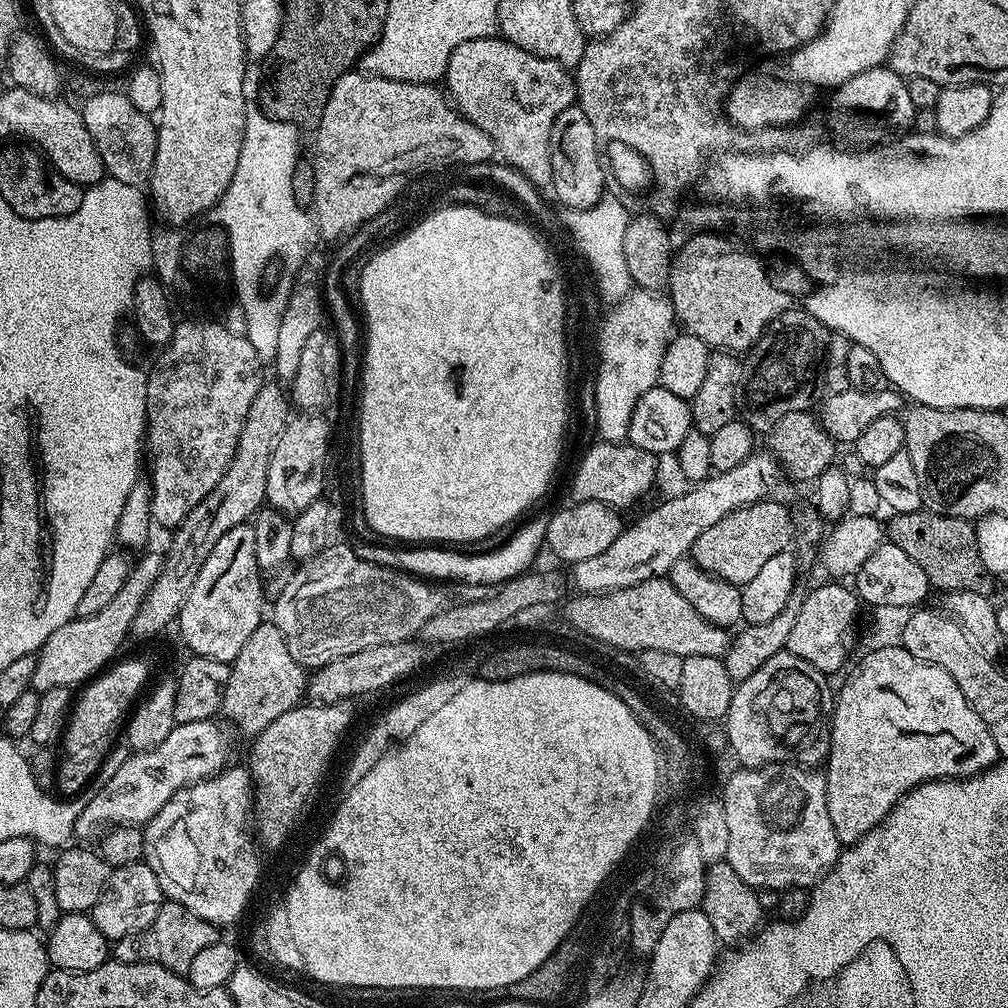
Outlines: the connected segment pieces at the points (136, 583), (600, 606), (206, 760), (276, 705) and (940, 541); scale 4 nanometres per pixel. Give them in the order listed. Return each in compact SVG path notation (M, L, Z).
M159 551L147 552L143 553L145 556L141 560L137 559L133 563L131 576L122 586L122 590L118 590L110 606L98 610L98 614L76 616L70 622L66 622L66 626L58 626L58 630L54 630L50 638L46 638L36 656L31 691L42 693L54 690L54 686L75 689L91 681L97 673L113 663L112 655L123 646L124 639L129 639L134 614L138 614L146 594L150 594L154 582L158 582L158 574L162 574L163 555Z
M651 576L638 586L613 592L576 594L563 605L563 619L569 621L578 633L586 634L622 652L639 654L646 650L667 650L679 656L724 657L732 644L729 629L718 626L702 616L662 576Z
M211 719L177 724L170 730L170 734L166 734L166 742L145 752L129 755L122 766L119 766L114 778L106 783L106 788L91 799L90 804L74 821L75 835L88 840L91 836L99 837L109 826L143 826L148 823L149 818L158 814L158 810L162 810L162 806L166 806L166 802L170 802L170 798L174 798L178 790L182 790L187 784L197 784L199 780L208 780L223 772L229 763L228 748L224 745L224 736L216 723L215 719Z
M262 622L230 665L230 678L222 698L222 716L233 720L244 732L255 734L266 730L274 718L286 714L305 699L310 676L303 664L290 654L282 630L274 622Z
M927 510L918 512L898 512L891 517L892 521L887 521L886 536L898 550L910 554L914 562L918 562L918 567L926 573L929 585L933 589L940 588L941 593L961 592L962 590L974 590L983 596L992 596L992 583L994 577L991 572L982 566L982 554L978 554L978 538L973 521L962 518L950 518L942 514L934 514Z

